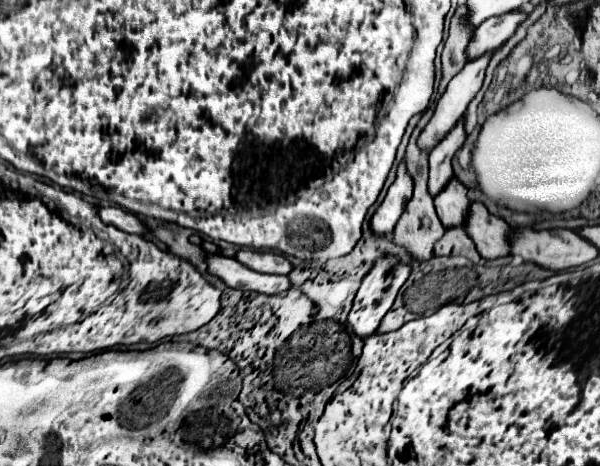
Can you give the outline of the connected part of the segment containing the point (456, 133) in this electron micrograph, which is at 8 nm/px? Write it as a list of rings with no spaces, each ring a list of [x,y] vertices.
[[[460,118],[458,124],[432,148],[430,152],[430,194],[436,196],[446,184],[448,180],[454,176],[452,172],[452,158],[454,154],[462,148],[464,140],[466,140],[466,130],[464,130],[464,120]]]

